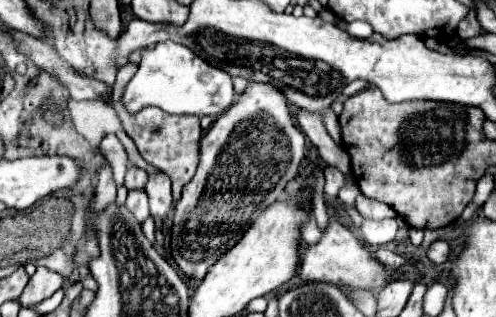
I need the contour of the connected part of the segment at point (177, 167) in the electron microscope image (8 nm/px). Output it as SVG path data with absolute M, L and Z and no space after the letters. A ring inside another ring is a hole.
M124 65L118 69L116 81L112 85L112 107L116 109L124 131L128 133L128 137L136 143L140 155L152 163L156 169L164 171L166 175L170 175L172 179L172 197L174 201L178 201L178 195L182 191L182 187L194 177L196 165L198 165L198 141L202 137L202 129L200 129L200 117L198 115L170 115L162 109L156 107L146 107L142 109L138 115L130 115L122 103L120 103L120 95L126 87L126 83L134 77L136 73L136 65Z

